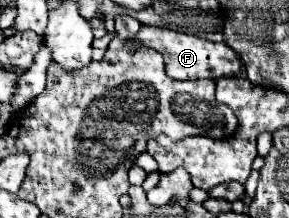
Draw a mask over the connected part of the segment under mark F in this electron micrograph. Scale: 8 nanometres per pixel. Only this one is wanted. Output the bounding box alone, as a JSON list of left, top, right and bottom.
[133,26,241,80]

